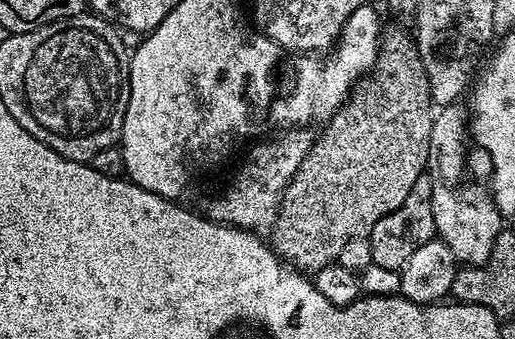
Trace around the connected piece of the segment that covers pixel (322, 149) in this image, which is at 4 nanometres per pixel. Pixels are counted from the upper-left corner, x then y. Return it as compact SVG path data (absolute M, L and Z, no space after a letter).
M383 28L378 43L378 60L374 62L374 68L354 86L350 98L330 116L329 121L321 126L322 134L317 134L314 137L314 146L308 151L308 155L304 155L304 163L300 163L296 175L292 175L292 179L284 191L274 229L268 234L269 244L274 252L289 265L293 265L295 269L300 269L307 275L313 275L318 273L322 267L328 267L337 262L344 243L348 243L351 239L369 238L372 227L376 227L376 223L380 223L380 219L384 219L384 215L396 211L396 207L400 207L400 203L404 203L408 191L412 191L412 183L416 183L416 179L427 172L428 135L432 135L435 112L436 106L430 94L430 84L428 75L424 71L424 63L418 54L417 40L411 34L409 37L402 29Z

